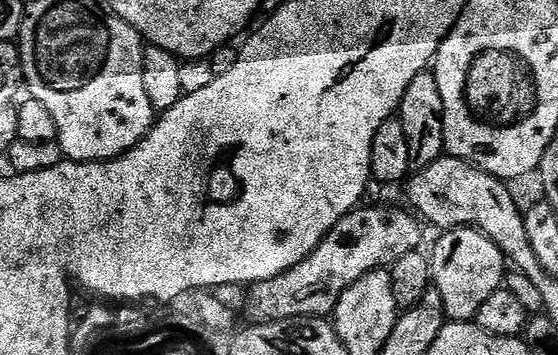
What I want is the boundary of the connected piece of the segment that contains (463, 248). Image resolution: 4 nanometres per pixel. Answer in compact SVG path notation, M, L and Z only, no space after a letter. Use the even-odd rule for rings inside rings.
M460 226L457 230L445 230L439 235L436 247L430 250L432 263L432 286L442 296L445 319L454 322L471 322L478 308L486 299L494 296L506 282L506 259L498 244L481 230Z

